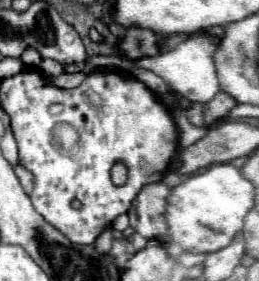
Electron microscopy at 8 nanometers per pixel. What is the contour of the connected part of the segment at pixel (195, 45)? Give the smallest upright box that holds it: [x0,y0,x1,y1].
[134,37,218,103]

